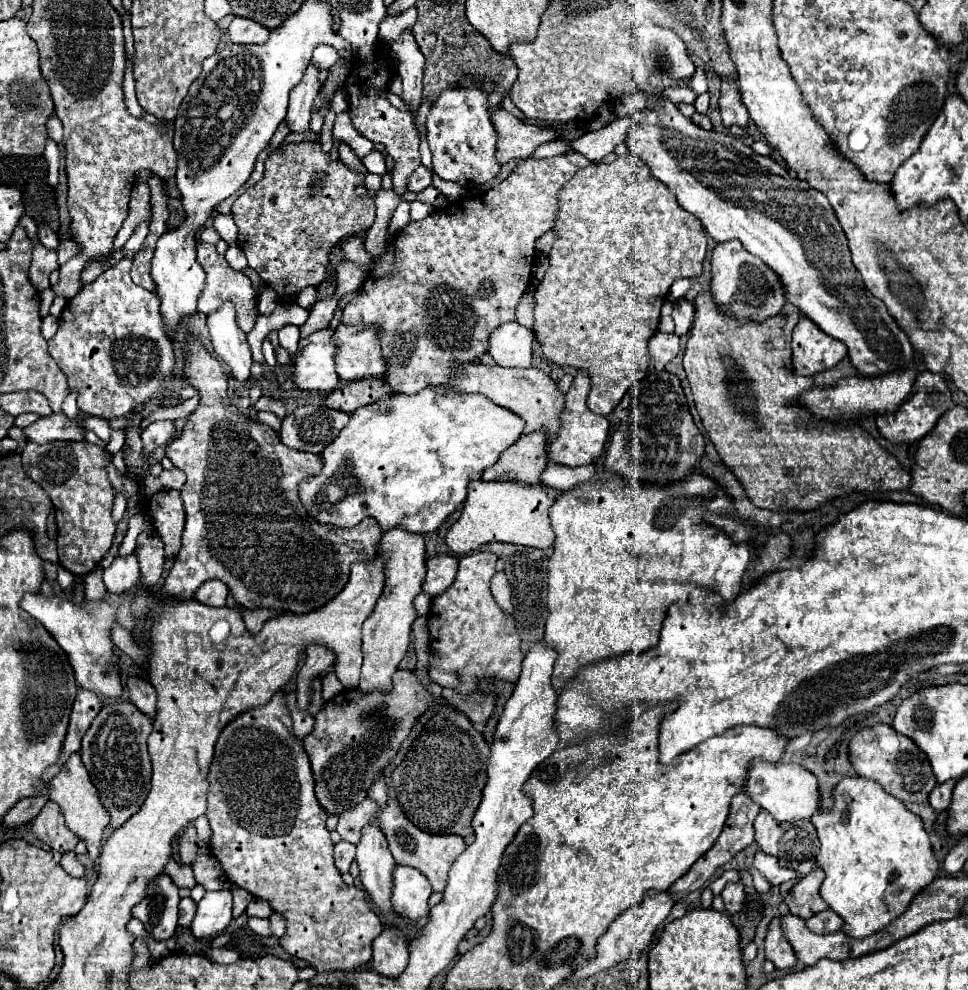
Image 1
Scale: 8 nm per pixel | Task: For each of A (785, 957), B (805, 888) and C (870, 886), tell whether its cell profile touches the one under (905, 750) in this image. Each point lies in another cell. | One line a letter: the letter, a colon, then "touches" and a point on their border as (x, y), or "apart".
A: apart
B: apart
C: touches (881, 785)

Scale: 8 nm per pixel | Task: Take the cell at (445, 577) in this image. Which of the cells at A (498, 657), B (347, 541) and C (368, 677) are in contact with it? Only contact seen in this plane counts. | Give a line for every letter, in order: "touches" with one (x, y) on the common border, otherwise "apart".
A: touches (457, 567)
B: apart
C: touches (425, 574)

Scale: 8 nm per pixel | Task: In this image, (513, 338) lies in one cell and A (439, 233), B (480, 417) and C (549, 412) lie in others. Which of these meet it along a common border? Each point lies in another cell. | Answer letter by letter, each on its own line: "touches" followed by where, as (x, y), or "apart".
A: touches (496, 329)
B: apart
C: touches (512, 367)

